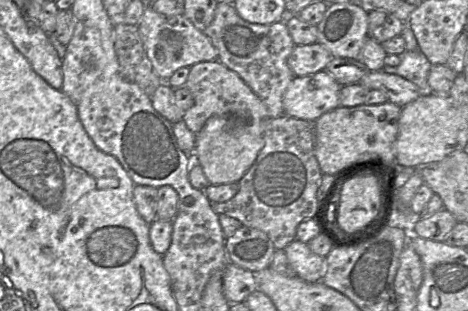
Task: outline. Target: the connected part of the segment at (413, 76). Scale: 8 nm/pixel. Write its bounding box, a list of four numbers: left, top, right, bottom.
[382,51,432,92]

